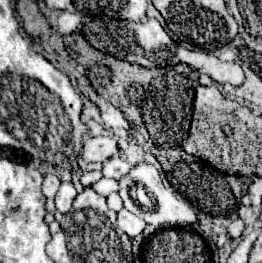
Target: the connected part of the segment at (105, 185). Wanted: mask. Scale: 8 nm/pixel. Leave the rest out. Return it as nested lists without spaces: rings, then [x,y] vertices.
[[[102,178],[102,180],[98,180],[94,186],[92,186],[98,194],[102,194],[102,196],[108,196],[108,194],[112,194],[112,192],[118,192],[120,190],[120,184],[116,182],[116,180],[108,180],[108,178]]]

